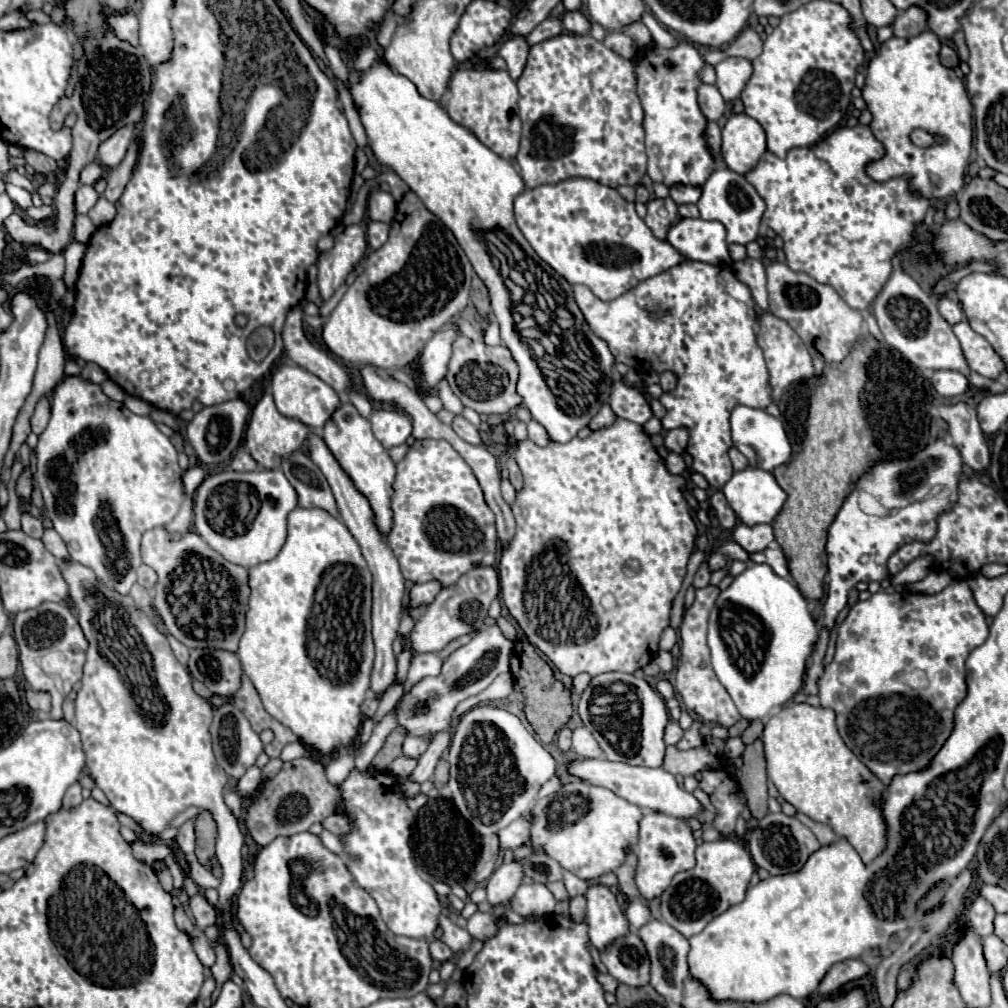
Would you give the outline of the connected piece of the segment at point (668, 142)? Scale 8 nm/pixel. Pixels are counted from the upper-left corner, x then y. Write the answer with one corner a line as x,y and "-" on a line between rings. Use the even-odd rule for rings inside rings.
678,41
672,49
664,49
660,45
648,47
638,51
638,59
634,61
634,71
636,71
636,87
638,87
638,97
644,109
644,133
646,133
646,155
648,155
648,177
656,183
664,185
692,185
700,187
716,169
718,161
712,155
712,151
706,145
704,139
704,129
706,129
706,117
700,111
698,99
696,99
696,89
702,85
700,81
700,71
704,69
706,61
700,55
698,47
688,43
688,41

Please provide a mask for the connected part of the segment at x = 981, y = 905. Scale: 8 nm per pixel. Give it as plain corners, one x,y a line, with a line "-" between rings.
976,897
968,909
968,921
980,937
986,937
994,931
994,917
996,917
994,907
982,897

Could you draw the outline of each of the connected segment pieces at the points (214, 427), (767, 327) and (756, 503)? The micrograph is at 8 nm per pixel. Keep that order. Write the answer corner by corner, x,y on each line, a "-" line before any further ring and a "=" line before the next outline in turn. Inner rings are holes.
238,397
238,399
230,399
226,403
218,403
214,407
202,407
202,411
198,411
194,415
194,419
186,427
186,437
202,463
218,465
218,463
226,463
230,459
230,455
234,453
234,449
238,447
238,443
242,439
248,411
250,411
248,403
=
762,313
758,327
760,327
758,329
758,345
764,351
764,359
766,359
766,365
770,371
770,385
774,389
774,399
778,401
784,395
784,391
788,389
788,385
814,375
812,359
810,359
804,343
800,341
800,337
794,333
794,329
786,321
774,317
772,313
=
752,467
734,473
722,491
740,521
750,527
772,523
786,501
786,493
776,483
774,475

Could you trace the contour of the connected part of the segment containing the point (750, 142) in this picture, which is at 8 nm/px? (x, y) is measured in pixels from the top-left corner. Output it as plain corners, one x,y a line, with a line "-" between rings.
746,113
730,115
722,129
722,159
740,175
748,173
758,165
758,159
766,151
766,133
758,121

